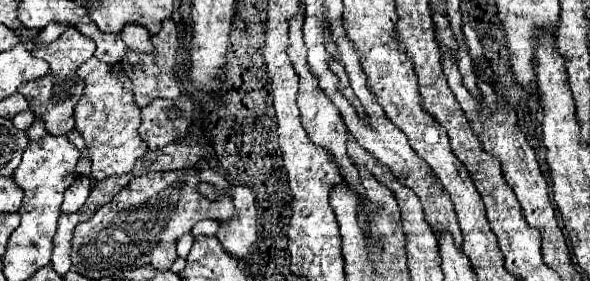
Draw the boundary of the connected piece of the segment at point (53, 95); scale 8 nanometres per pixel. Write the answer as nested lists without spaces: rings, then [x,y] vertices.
[[[67,27],[59,35],[59,39],[55,39],[53,43],[47,43],[47,45],[39,45],[31,53],[39,59],[45,59],[51,65],[51,69],[45,77],[19,87],[19,93],[29,99],[29,109],[33,111],[33,115],[37,119],[41,119],[45,123],[45,129],[51,135],[67,135],[73,129],[73,107],[83,93],[83,81],[77,77],[77,69],[79,69],[79,65],[83,65],[83,61],[93,57],[95,43],[93,43],[93,39],[81,35],[75,27]]]

